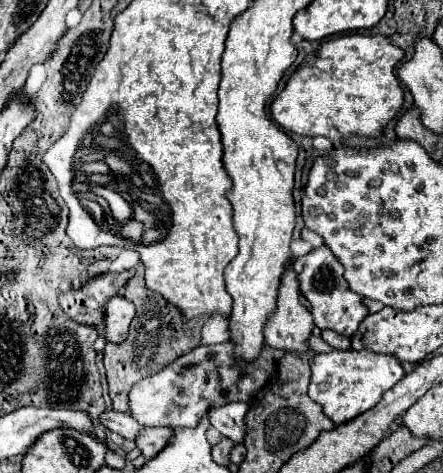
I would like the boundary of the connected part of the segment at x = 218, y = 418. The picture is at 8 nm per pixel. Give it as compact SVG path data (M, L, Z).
M233 402L225 404L219 408L213 408L209 412L209 422L227 438L231 438L235 444L243 442L243 436L247 434L247 416L249 406L243 402Z

